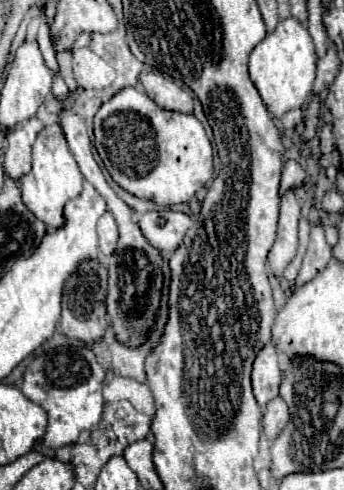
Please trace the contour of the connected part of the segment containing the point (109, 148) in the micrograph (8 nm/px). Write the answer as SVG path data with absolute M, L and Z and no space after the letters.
M134 86L122 88L108 102L100 106L94 116L94 146L110 172L112 180L118 182L124 190L138 198L148 198L160 206L174 206L190 202L190 198L204 188L204 184L212 178L212 144L206 136L202 122L194 114L182 114L160 108L154 100L150 100L144 92Z

